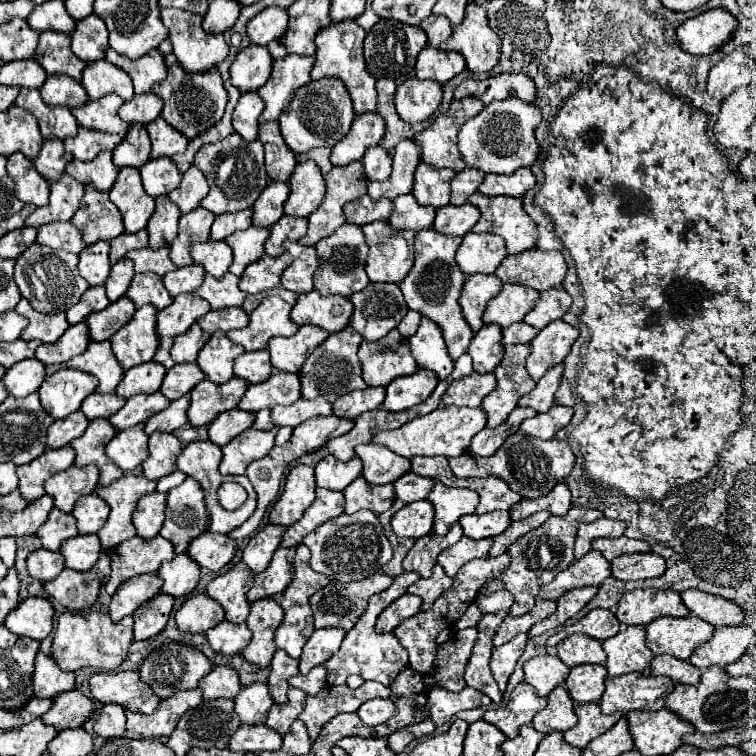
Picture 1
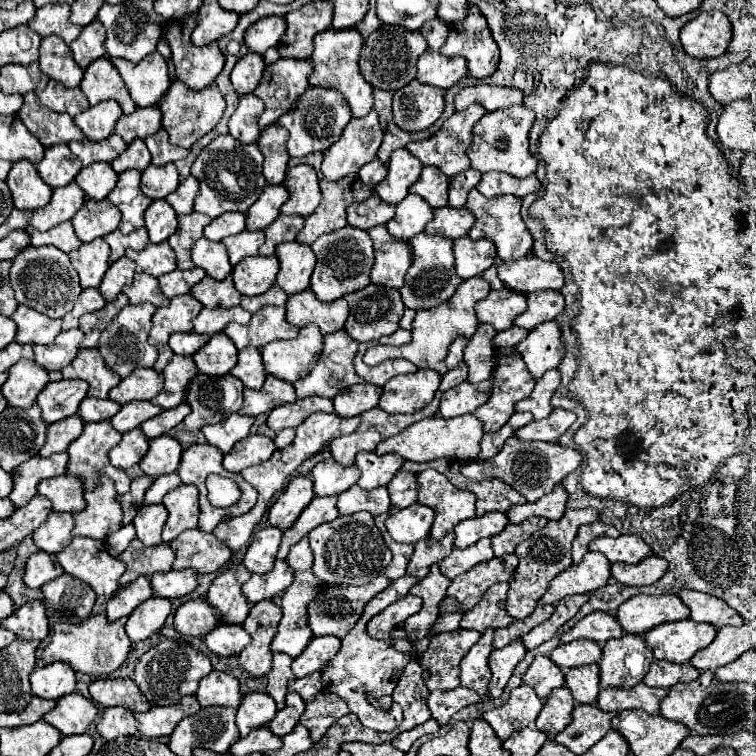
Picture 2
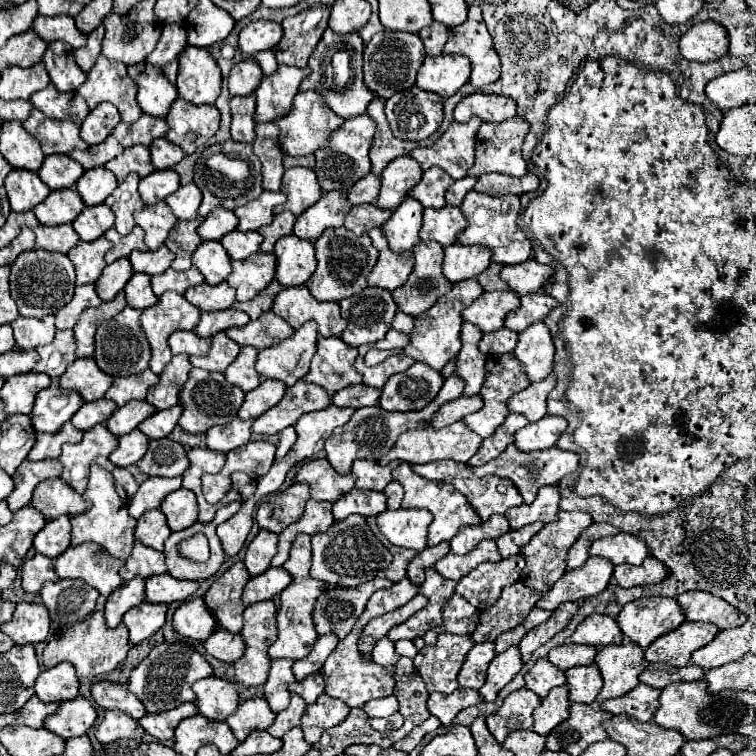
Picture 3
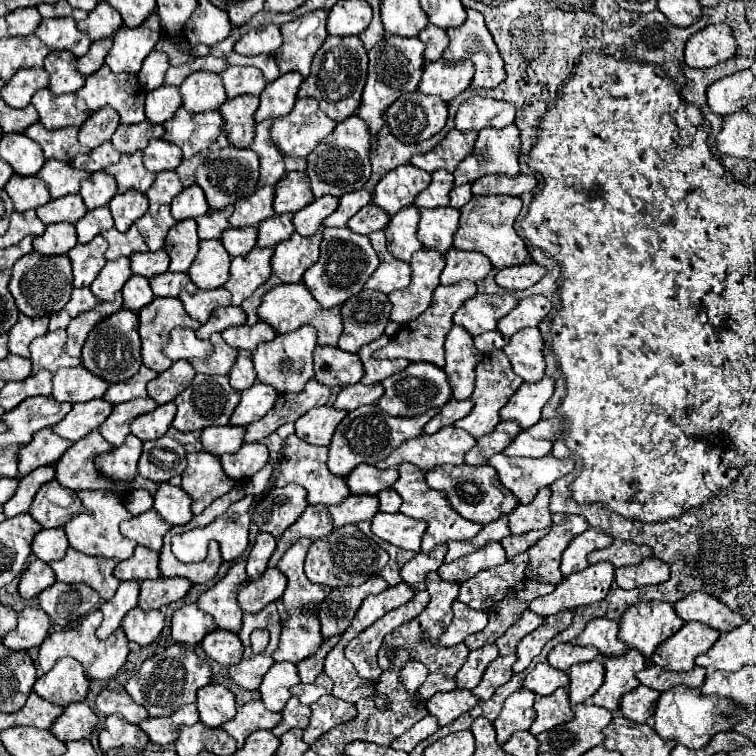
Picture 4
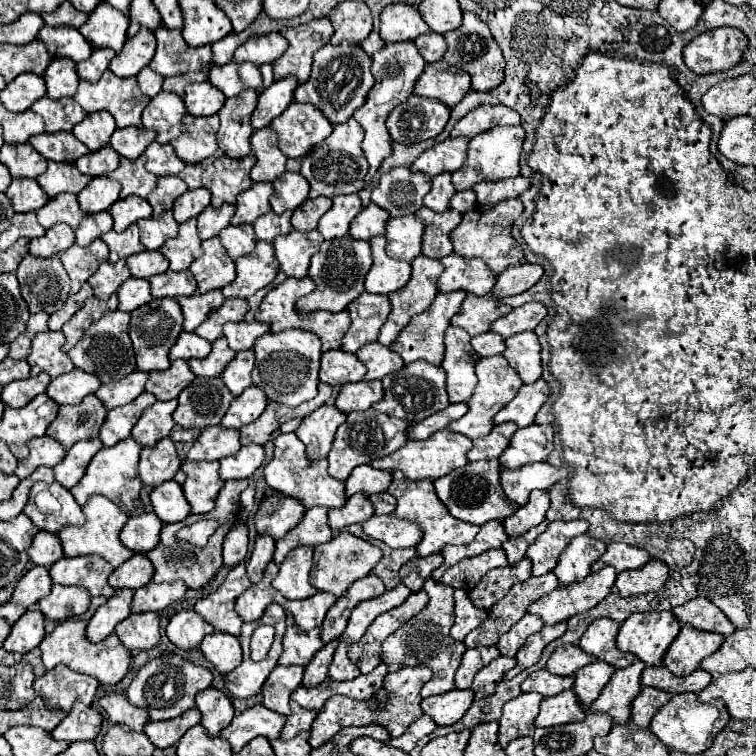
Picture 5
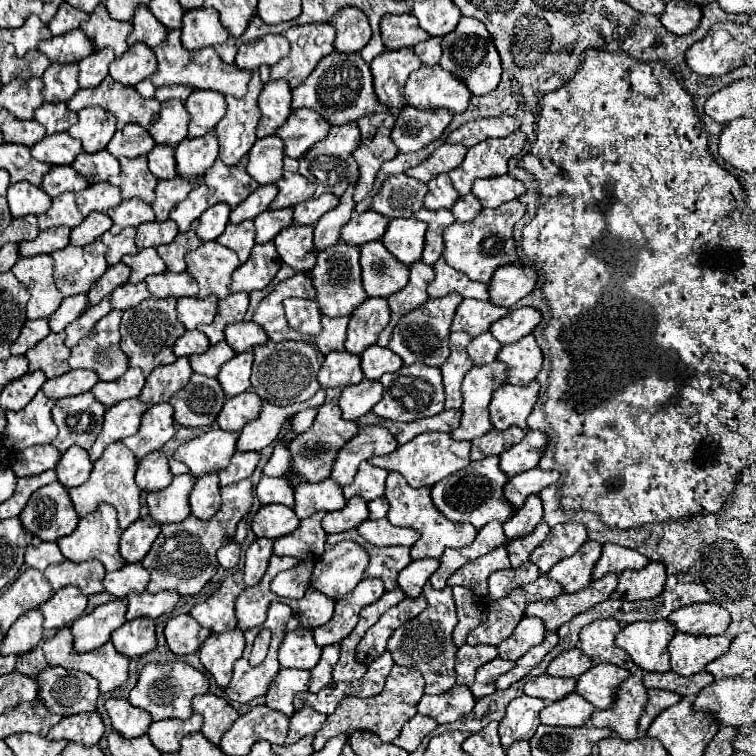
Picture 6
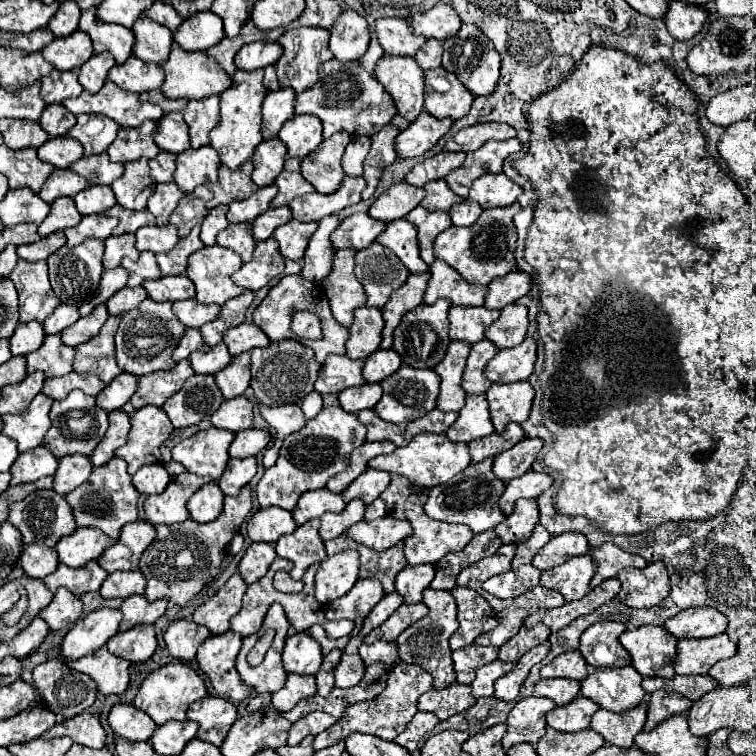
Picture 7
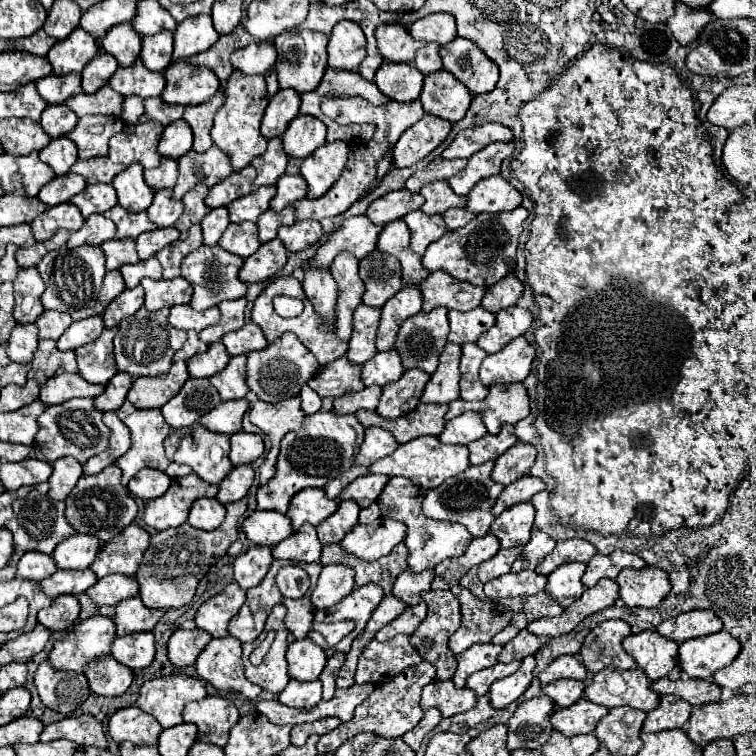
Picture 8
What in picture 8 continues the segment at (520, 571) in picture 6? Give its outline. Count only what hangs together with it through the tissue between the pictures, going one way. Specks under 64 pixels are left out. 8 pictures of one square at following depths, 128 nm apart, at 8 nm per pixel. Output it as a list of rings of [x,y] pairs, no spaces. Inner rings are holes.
[[[522,570],[518,574],[504,574],[496,580],[484,584],[484,592],[492,600],[500,598],[514,598],[520,594],[536,594],[542,592],[546,586],[546,576],[540,576],[534,570]]]

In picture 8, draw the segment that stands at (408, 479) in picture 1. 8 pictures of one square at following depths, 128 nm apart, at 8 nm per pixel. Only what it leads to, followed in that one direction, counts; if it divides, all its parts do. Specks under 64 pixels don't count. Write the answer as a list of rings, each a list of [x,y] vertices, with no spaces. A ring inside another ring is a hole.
[[[374,502],[374,504],[370,504],[368,508],[364,508],[364,510],[360,510],[360,524],[370,524],[372,520],[378,520],[380,518],[380,504],[378,502]]]

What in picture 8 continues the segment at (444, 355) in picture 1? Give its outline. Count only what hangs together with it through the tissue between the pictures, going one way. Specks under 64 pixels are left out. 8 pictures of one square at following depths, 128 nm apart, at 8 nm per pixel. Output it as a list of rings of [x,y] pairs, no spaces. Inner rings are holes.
[[[448,310],[418,312],[402,322],[396,336],[396,352],[402,356],[404,368],[420,368],[432,374],[438,368],[438,358],[446,346]]]

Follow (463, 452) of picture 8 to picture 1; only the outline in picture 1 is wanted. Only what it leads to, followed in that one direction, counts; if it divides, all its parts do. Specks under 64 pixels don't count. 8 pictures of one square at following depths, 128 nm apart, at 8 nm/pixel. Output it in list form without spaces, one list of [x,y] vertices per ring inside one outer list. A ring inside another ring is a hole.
[[[440,406],[430,414],[418,416],[412,422],[388,430],[378,432],[372,440],[390,448],[394,454],[412,458],[412,456],[460,456],[470,448],[470,440],[486,426],[486,412],[482,408],[456,408],[456,406]]]

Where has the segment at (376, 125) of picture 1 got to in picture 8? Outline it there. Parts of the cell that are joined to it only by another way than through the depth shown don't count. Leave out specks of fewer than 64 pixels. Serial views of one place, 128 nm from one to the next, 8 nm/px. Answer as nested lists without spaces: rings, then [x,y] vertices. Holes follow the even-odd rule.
[[[342,140],[320,146],[312,156],[302,162],[302,176],[308,182],[308,198],[326,194],[340,178],[348,160],[348,146]]]

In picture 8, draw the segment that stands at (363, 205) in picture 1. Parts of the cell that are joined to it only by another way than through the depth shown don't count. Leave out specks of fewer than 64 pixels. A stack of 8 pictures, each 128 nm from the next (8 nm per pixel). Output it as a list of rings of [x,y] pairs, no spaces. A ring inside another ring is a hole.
[[[354,216],[342,222],[342,226],[330,236],[328,242],[324,242],[318,248],[318,254],[314,258],[310,258],[302,270],[306,270],[308,266],[330,266],[332,260],[342,252],[352,252],[358,260],[368,256],[378,242],[378,234],[382,232],[382,226],[374,224],[370,218],[366,216]]]

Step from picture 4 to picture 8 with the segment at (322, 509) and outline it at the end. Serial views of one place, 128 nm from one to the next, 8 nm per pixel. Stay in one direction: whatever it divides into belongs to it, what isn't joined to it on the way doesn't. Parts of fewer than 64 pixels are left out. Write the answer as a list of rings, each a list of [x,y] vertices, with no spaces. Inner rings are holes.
[[[304,524],[296,534],[284,538],[272,548],[276,560],[296,560],[296,562],[320,562],[322,544],[316,536],[312,524]]]

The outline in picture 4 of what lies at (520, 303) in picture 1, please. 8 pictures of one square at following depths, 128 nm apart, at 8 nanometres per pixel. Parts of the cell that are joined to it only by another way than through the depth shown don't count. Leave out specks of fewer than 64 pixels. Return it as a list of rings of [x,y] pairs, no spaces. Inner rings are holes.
[[[500,292],[492,296],[476,294],[454,314],[454,322],[462,328],[468,328],[472,336],[478,336],[488,330],[496,330],[498,320],[506,316],[516,304],[518,298],[508,292]]]

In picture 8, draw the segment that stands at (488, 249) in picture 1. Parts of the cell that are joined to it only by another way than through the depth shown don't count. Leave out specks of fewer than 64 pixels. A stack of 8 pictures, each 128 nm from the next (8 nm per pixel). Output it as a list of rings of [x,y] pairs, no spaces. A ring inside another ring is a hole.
[[[444,270],[430,272],[428,278],[420,284],[420,290],[424,296],[424,308],[422,308],[424,312],[430,312],[438,306],[466,312],[480,306],[482,296],[486,292],[480,286],[472,286],[452,278]]]

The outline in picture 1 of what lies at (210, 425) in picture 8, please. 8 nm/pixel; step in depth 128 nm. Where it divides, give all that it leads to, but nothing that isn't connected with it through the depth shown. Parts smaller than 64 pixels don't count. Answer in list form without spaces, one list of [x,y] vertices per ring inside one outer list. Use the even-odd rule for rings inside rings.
[[[274,372],[266,382],[250,384],[238,408],[258,412],[262,408],[272,408],[276,404],[294,404],[298,398],[300,398],[298,374]]]

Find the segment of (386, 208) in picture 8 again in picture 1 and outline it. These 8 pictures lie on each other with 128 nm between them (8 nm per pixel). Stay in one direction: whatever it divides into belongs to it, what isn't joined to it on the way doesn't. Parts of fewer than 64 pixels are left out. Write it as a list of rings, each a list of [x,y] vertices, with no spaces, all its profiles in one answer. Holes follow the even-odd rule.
[[[402,140],[394,148],[394,170],[388,182],[368,182],[370,198],[394,200],[400,194],[408,194],[414,184],[414,170],[420,164],[422,150],[414,140]]]

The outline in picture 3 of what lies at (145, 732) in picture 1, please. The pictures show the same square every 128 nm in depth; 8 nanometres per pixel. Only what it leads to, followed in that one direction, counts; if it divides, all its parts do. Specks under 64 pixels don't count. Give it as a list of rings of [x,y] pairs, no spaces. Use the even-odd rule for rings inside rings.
[[[184,702],[174,710],[166,710],[166,712],[158,712],[158,714],[146,714],[138,722],[150,736],[154,736],[160,742],[168,742],[174,738],[174,730],[180,724],[180,720],[194,716],[196,712],[198,712],[196,704]]]

